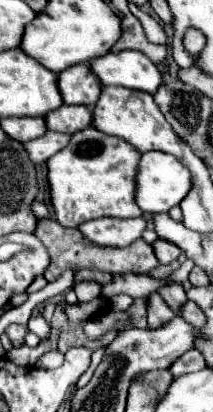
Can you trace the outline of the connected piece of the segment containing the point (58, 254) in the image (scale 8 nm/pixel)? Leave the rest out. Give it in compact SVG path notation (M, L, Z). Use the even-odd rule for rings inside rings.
M39 218L37 220L37 228L33 232L43 246L49 252L51 264L47 266L45 278L49 282L55 282L65 270L101 270L101 272L109 272L109 274L147 274L149 270L159 266L159 260L153 254L153 248L145 242L145 240L135 240L131 246L127 248L107 248L107 246L95 246L89 240L83 240L83 234L77 228L65 228L59 222L55 222L53 218Z

